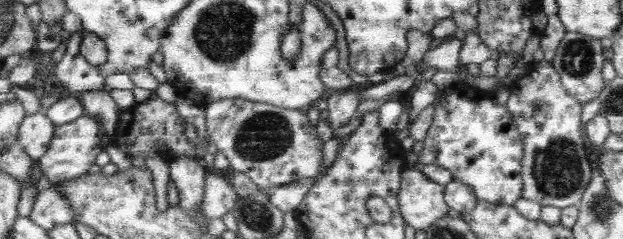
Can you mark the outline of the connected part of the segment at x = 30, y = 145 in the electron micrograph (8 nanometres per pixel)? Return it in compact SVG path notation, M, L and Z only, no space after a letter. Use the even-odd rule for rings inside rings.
M38 111L24 120L19 141L28 154L39 161L50 151L57 125L46 112Z

